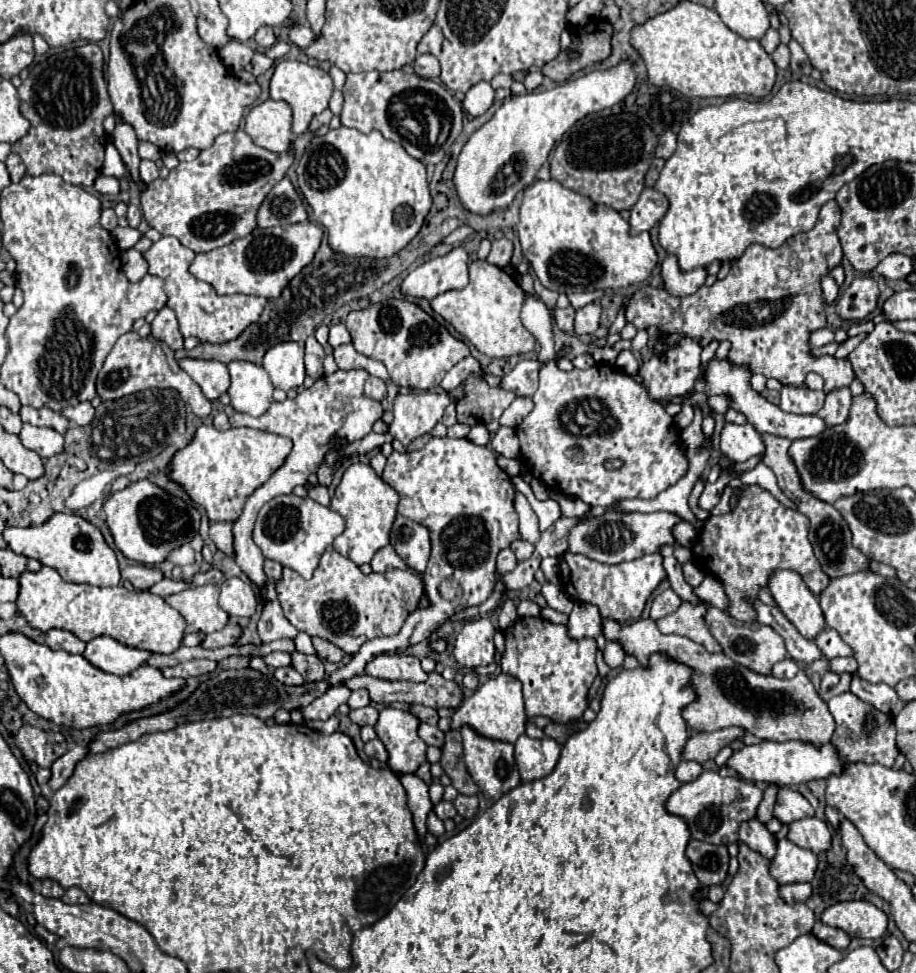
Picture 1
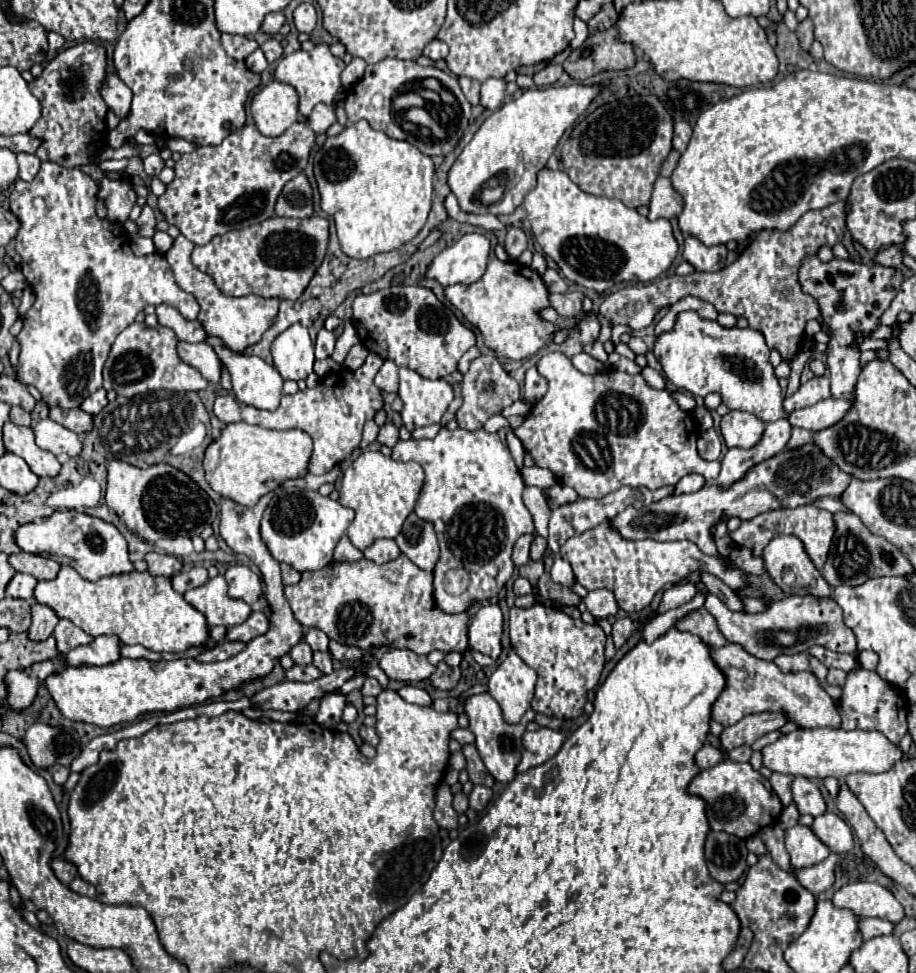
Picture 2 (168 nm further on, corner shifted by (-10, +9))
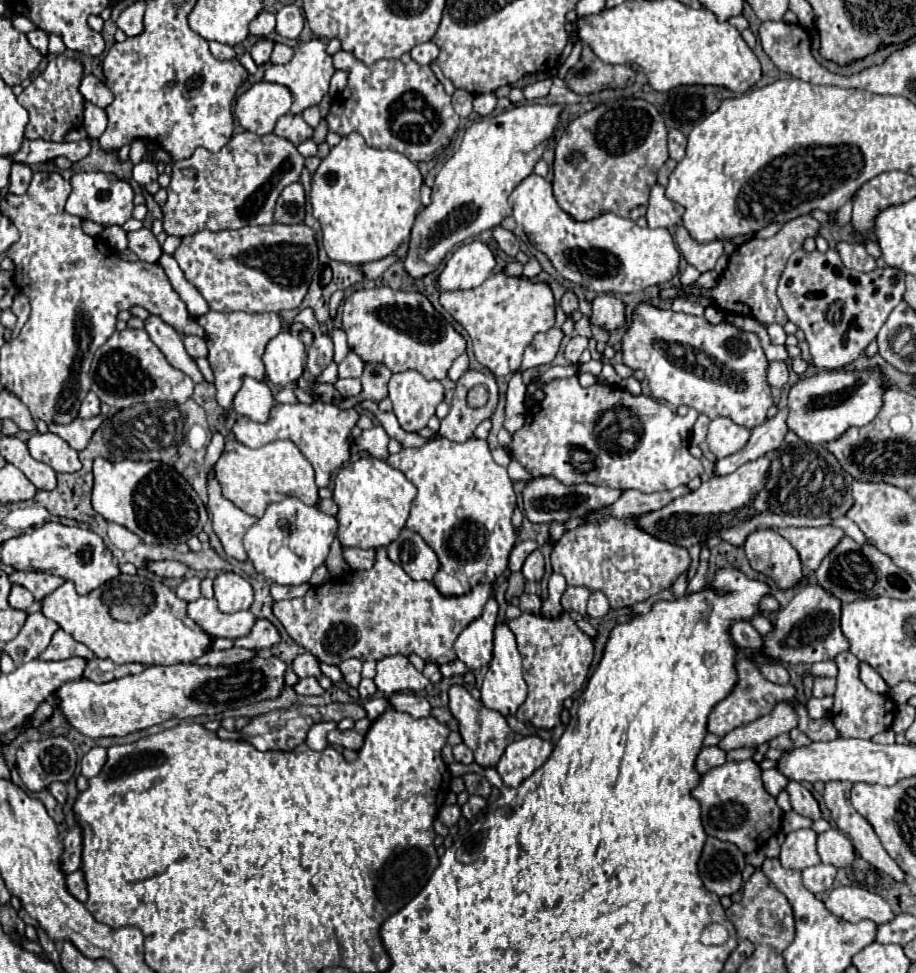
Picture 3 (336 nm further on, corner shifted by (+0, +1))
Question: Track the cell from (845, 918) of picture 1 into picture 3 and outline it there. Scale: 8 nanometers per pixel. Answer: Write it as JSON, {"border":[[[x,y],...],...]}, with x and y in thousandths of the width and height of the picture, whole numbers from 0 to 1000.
{"border":[[[937,911],[910,913],[902,925],[902,933],[924,948],[952,946],[956,950],[965,950],[976,943],[967,925]]]}

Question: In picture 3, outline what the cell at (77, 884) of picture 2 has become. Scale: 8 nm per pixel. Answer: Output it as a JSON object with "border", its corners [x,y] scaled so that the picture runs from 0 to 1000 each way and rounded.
{"border":[[[83,894],[81,898],[74,898],[74,900],[72,900],[72,913],[74,913],[74,917],[76,917],[83,925],[94,927],[96,917],[94,917],[92,900],[90,900],[90,896],[87,896],[87,894]]]}

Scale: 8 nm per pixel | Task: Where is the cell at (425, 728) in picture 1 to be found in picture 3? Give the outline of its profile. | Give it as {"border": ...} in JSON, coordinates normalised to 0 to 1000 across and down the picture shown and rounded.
{"border":[[[500,765],[500,767],[496,767],[496,781],[504,783],[504,785],[513,785],[513,783],[517,783],[517,775],[511,767]]]}

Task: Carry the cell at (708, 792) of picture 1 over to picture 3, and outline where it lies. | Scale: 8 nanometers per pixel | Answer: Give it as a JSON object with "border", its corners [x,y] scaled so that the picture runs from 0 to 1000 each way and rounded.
{"border":[[[821,781],[793,783],[766,798],[755,818],[766,828],[766,847],[773,859],[803,867],[812,878],[828,874],[841,859],[852,855],[854,832],[830,802],[830,787]]]}

